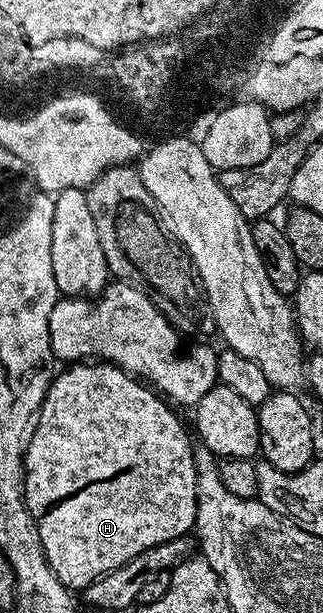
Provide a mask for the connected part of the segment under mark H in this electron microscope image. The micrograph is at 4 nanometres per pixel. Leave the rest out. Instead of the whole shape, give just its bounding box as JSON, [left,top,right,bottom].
[26,361,198,589]

